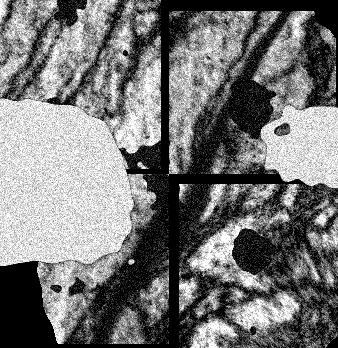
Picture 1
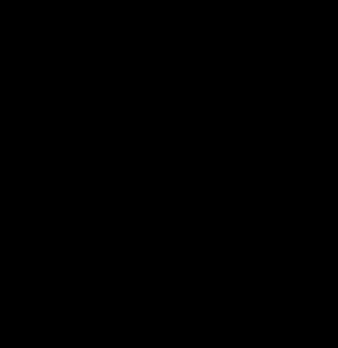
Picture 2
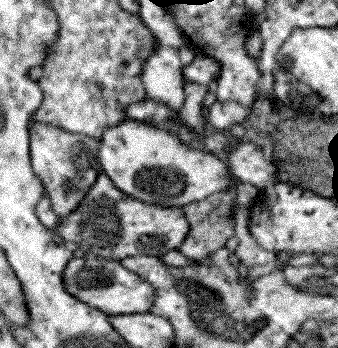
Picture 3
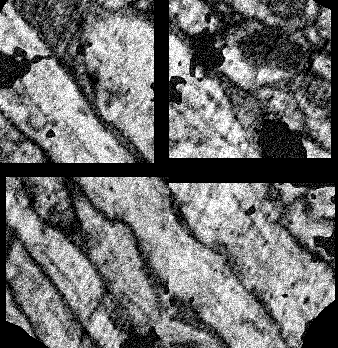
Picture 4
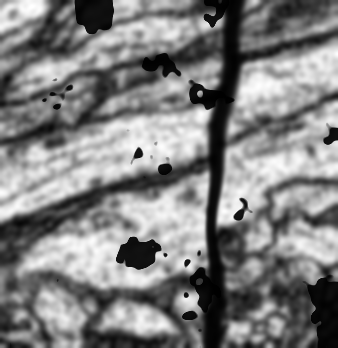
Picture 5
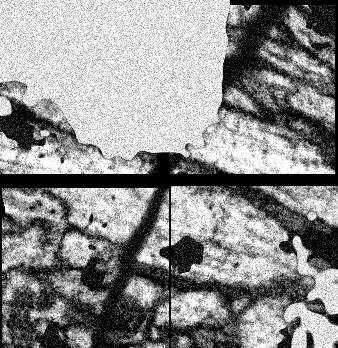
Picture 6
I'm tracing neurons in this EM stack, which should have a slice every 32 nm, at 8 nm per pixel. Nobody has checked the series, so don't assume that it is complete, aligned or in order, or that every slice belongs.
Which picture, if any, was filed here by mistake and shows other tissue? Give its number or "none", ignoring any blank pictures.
3

